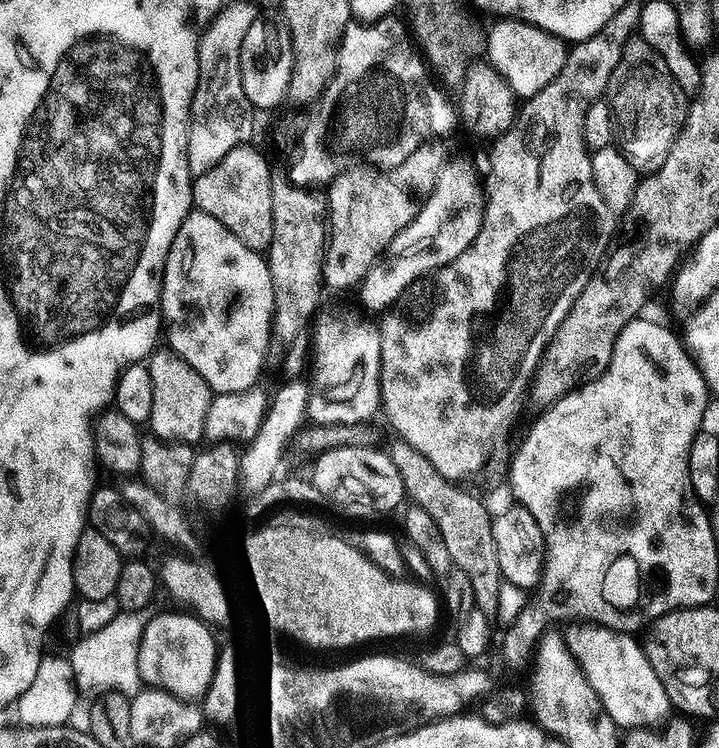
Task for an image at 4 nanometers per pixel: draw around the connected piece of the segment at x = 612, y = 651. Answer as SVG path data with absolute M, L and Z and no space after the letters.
M591 622L581 623L580 626L570 635L574 655L590 686L594 686L598 698L604 702L604 709L608 711L610 718L624 730L652 726L654 710L651 707L661 699L664 687L656 679L641 641L636 641L635 635L621 634L613 628Z

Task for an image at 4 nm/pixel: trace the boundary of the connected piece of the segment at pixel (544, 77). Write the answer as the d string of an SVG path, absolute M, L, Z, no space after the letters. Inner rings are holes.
M500 18L486 32L486 60L492 67L506 78L517 97L527 98L538 94L551 80L568 57L565 41L559 40L554 34L542 30L534 24L528 24L519 18Z

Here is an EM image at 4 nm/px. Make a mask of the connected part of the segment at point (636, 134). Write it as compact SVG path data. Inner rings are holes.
M638 34L626 42L608 83L606 99L616 123L618 147L639 174L656 172L666 162L686 115L686 100L662 62L662 54Z

